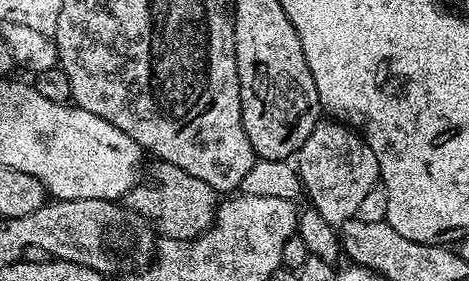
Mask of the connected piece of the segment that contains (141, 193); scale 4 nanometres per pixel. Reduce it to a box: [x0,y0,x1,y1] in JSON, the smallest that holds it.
[123,161,218,241]

